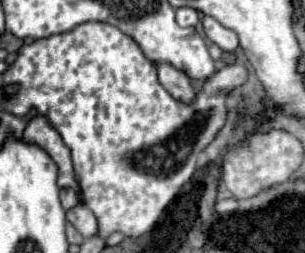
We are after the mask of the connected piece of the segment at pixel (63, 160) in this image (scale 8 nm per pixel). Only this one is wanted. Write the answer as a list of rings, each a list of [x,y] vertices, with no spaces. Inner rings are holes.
[[[41,115],[31,119],[23,131],[23,141],[41,147],[57,163],[57,169],[59,169],[57,185],[59,185],[59,189],[77,187],[73,167],[71,167],[71,155],[63,143],[61,135],[47,123],[47,119],[43,119]]]

